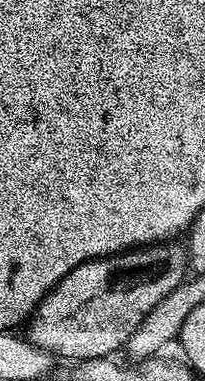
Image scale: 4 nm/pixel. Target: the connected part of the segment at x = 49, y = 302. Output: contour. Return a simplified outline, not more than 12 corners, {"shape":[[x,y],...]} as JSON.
{"shape":[[162,242],[88,260],[27,321],[76,362],[112,357],[187,276]]}

